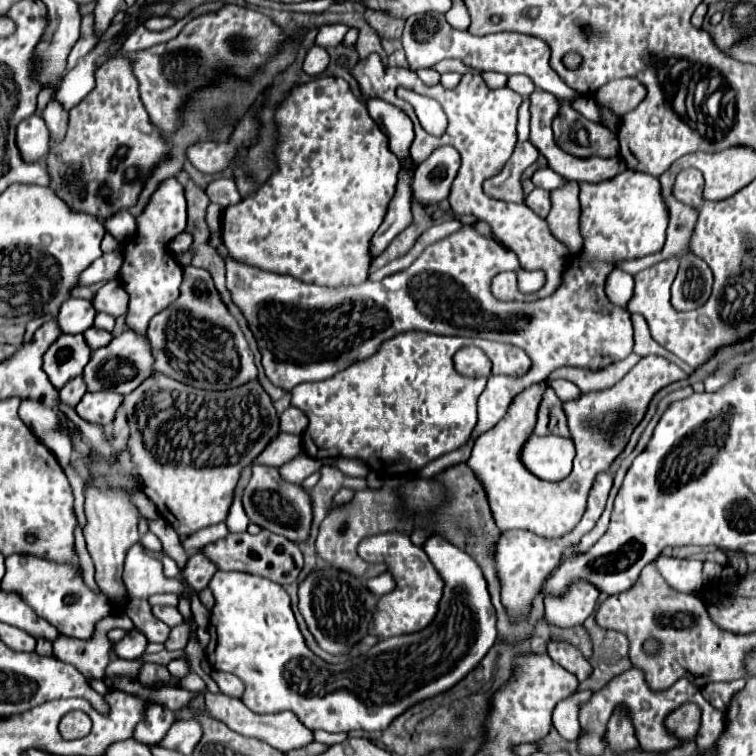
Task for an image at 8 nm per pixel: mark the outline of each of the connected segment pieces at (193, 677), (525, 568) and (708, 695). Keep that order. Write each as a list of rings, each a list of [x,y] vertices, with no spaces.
[[[190,667],[189,673],[184,678],[180,679],[180,687],[190,691],[205,691],[207,687],[204,681]]]
[[[606,472],[598,474],[598,478],[594,480],[594,486],[590,490],[588,508],[586,508],[580,524],[572,532],[568,532],[566,536],[556,538],[556,542],[542,538],[542,536],[536,536],[532,532],[524,532],[524,530],[502,532],[502,536],[498,540],[498,552],[496,552],[496,570],[498,570],[498,578],[502,582],[502,602],[508,608],[510,618],[514,622],[528,614],[532,598],[538,594],[544,578],[558,566],[562,550],[566,550],[568,546],[576,546],[580,542],[580,538],[588,532],[588,528],[592,528],[596,524],[596,520],[600,518],[600,514],[606,506],[606,498],[610,494],[610,488],[612,488],[612,476]]]
[[[734,680],[734,682],[714,682],[702,688],[702,696],[718,710],[726,712],[726,706],[730,706],[730,698],[742,690],[744,682],[742,680]]]

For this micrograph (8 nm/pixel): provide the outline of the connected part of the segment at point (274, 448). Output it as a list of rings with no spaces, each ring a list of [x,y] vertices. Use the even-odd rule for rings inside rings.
[[[278,434],[268,444],[268,448],[256,458],[256,462],[258,464],[266,464],[266,466],[282,466],[282,464],[294,460],[300,452],[302,452],[300,436],[294,436],[294,434]]]

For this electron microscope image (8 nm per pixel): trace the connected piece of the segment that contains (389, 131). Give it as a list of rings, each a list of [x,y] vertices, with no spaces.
[[[370,98],[366,102],[368,114],[378,122],[380,130],[390,138],[390,148],[392,152],[400,158],[400,162],[408,162],[410,156],[410,144],[414,140],[414,130],[410,118],[398,110],[396,106],[380,100],[380,98]]]

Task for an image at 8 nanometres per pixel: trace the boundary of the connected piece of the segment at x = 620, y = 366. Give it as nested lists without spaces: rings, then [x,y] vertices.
[[[630,354],[626,360],[614,362],[614,364],[606,366],[604,370],[580,370],[580,368],[574,368],[574,366],[564,366],[564,368],[554,370],[548,380],[564,378],[564,380],[574,382],[580,388],[580,392],[594,392],[594,390],[602,390],[602,388],[614,386],[624,374],[628,374],[628,370],[638,360],[640,358],[636,354]]]

